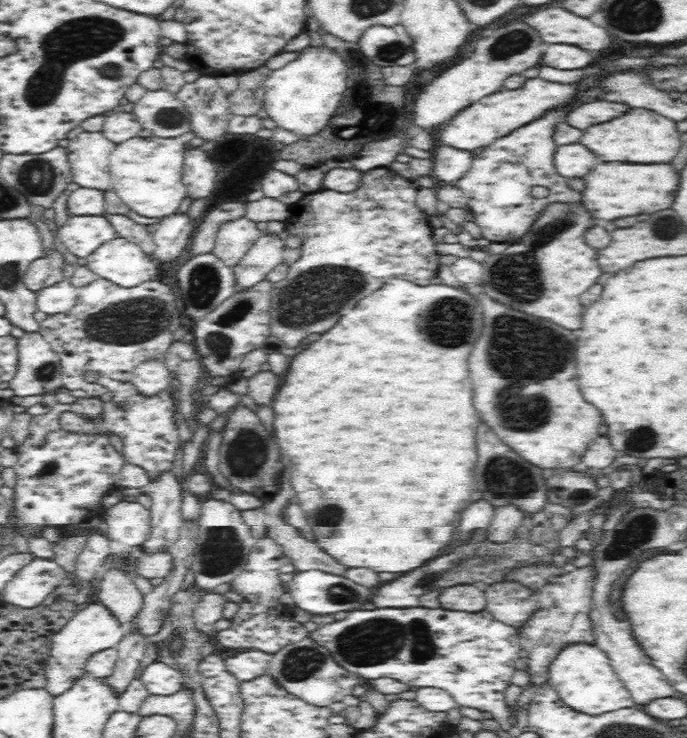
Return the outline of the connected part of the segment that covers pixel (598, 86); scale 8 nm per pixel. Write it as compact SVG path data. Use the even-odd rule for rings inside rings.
M602 70L598 74L588 74L573 84L573 97L563 105L555 106L542 113L536 120L528 121L520 128L495 140L485 147L478 156L473 157L471 167L465 176L456 182L456 187L464 194L464 206L476 214L473 222L480 226L481 236L492 243L512 243L516 238L528 234L535 220L554 202L568 205L567 180L560 177L554 164L558 144L554 141L556 126L566 120L566 116L580 108L582 104L602 100L606 96L604 80L631 70ZM534 186L546 187L550 194L543 199L531 194ZM524 206L524 208L522 208Z

